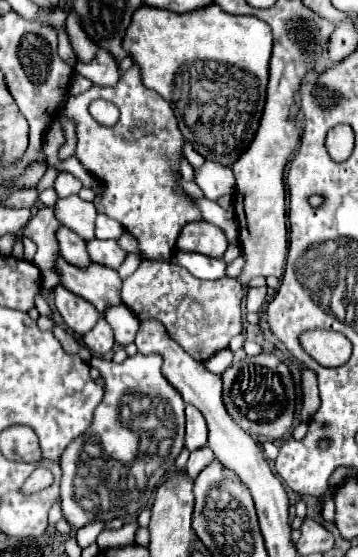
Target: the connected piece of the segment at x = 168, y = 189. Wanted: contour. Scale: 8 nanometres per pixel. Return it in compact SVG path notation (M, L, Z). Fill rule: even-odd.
M134 64L112 88L92 86L84 94L68 96L58 116L76 122L74 156L106 186L106 192L94 200L96 210L120 222L124 230L136 238L144 258L170 262L182 226L202 218L174 178L178 162L182 160L184 140L168 102L142 84L140 68ZM98 98L110 100L120 110L120 120L114 126L100 126L90 116L88 106Z

